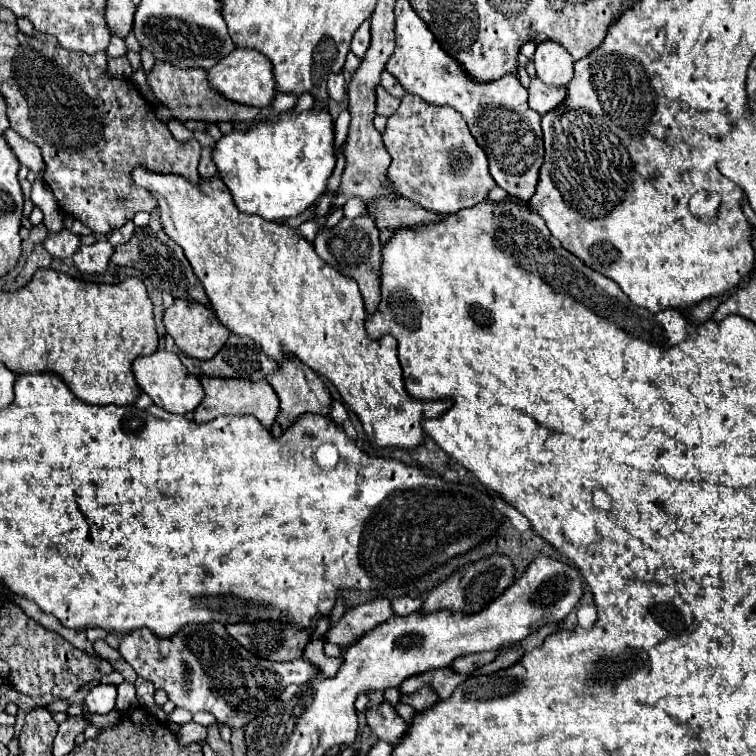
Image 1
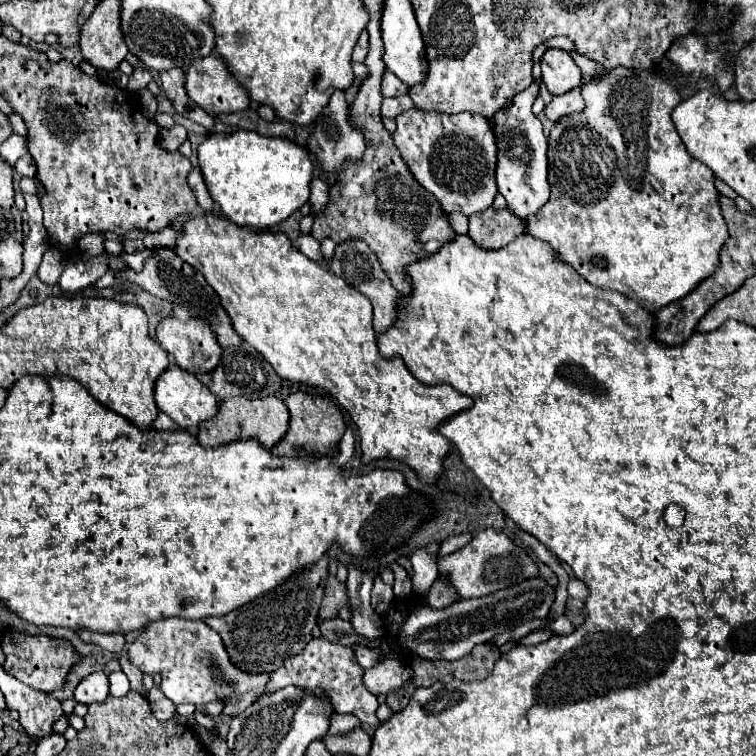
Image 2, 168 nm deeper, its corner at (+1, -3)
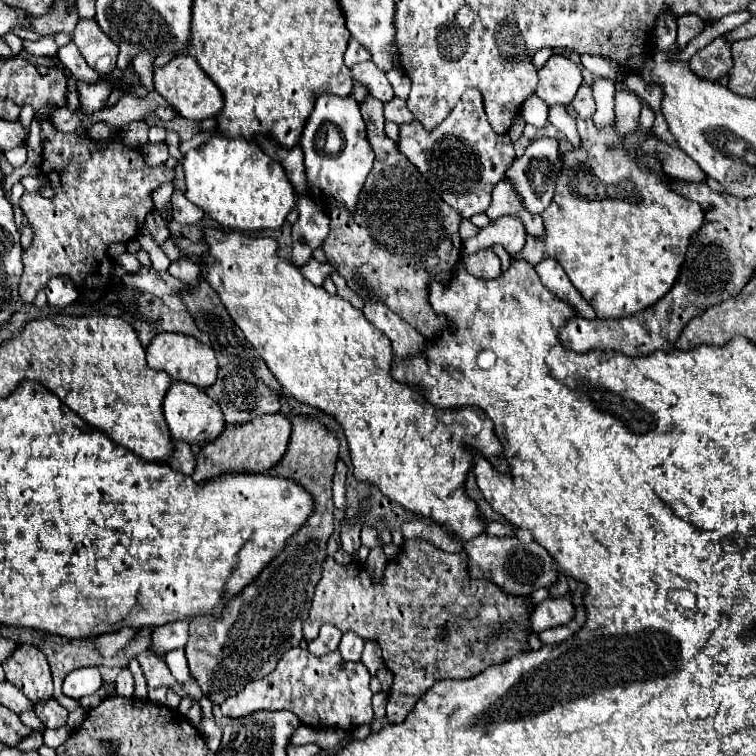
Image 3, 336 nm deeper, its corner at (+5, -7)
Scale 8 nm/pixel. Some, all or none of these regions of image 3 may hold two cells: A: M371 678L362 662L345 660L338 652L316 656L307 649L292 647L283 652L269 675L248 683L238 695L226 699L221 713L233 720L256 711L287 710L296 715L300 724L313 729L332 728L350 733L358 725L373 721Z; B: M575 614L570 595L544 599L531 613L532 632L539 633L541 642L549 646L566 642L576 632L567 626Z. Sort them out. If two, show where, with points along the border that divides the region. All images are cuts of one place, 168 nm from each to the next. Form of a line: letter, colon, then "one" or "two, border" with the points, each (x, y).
A: one
B: two, border (566, 626), (564, 624), (550, 626), (539, 633)

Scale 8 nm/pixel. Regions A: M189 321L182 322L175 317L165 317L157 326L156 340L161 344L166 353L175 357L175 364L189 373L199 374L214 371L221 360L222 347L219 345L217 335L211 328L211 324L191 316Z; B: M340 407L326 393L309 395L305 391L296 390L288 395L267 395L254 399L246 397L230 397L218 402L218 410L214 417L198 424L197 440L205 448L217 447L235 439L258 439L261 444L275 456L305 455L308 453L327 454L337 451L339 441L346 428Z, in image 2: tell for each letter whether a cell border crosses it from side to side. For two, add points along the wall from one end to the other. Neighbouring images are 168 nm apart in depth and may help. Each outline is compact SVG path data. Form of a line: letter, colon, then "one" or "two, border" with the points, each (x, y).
A: one
B: two, border (281, 395), (280, 398), (289, 414), (288, 426), (283, 436), (269, 449)

